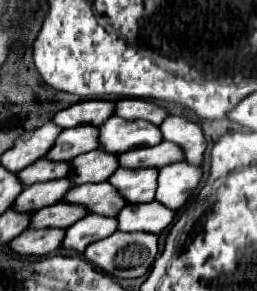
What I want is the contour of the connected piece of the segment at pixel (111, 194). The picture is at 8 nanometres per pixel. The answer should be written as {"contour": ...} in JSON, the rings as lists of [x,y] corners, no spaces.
{"contour":[[[108,182],[74,186],[66,192],[66,196],[62,200],[70,202],[70,204],[86,206],[88,212],[94,212],[100,216],[116,216],[118,210],[126,204]]]}

